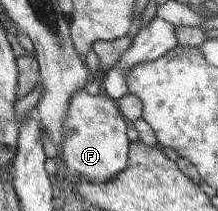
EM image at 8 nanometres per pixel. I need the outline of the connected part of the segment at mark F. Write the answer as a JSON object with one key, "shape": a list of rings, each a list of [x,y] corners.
{"shape":[[[81,89],[69,95],[63,117],[62,161],[68,170],[86,181],[108,181],[127,166],[128,145],[131,144],[126,139],[126,123],[122,115],[118,117],[116,106],[104,93],[88,95]]]}

